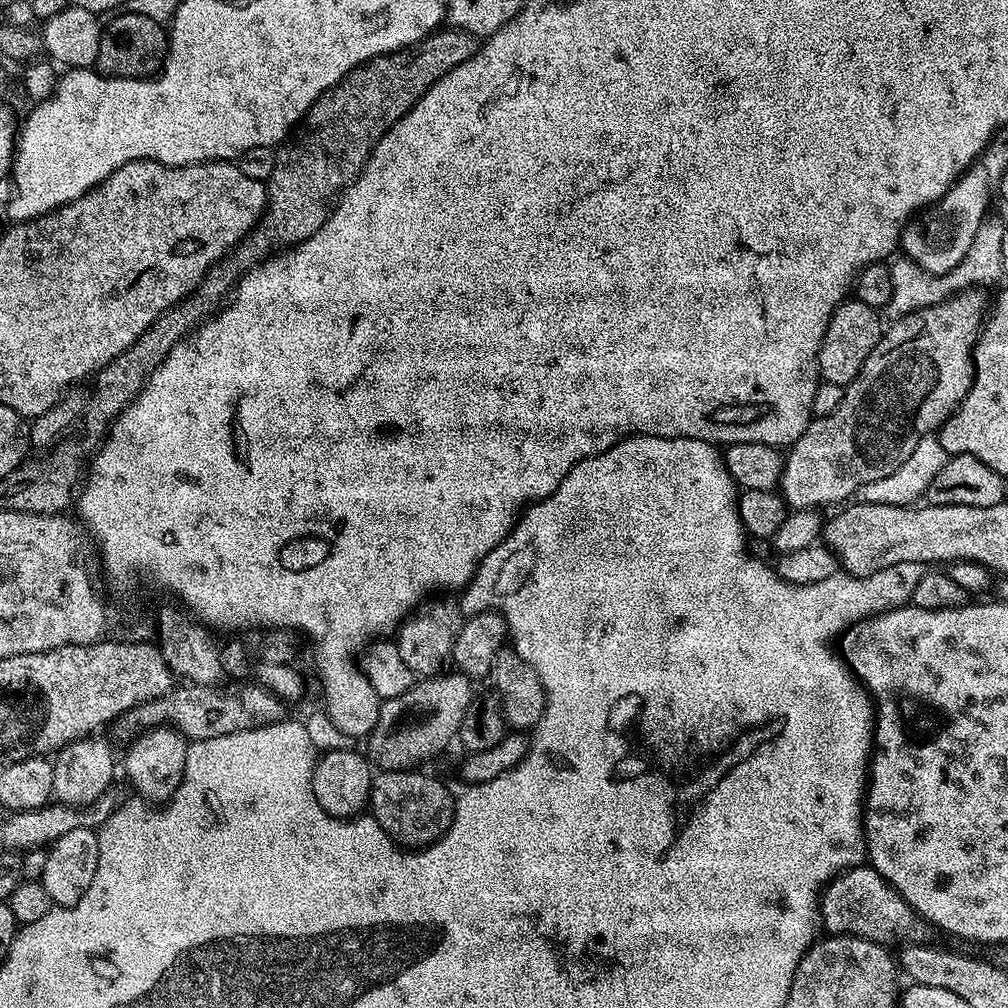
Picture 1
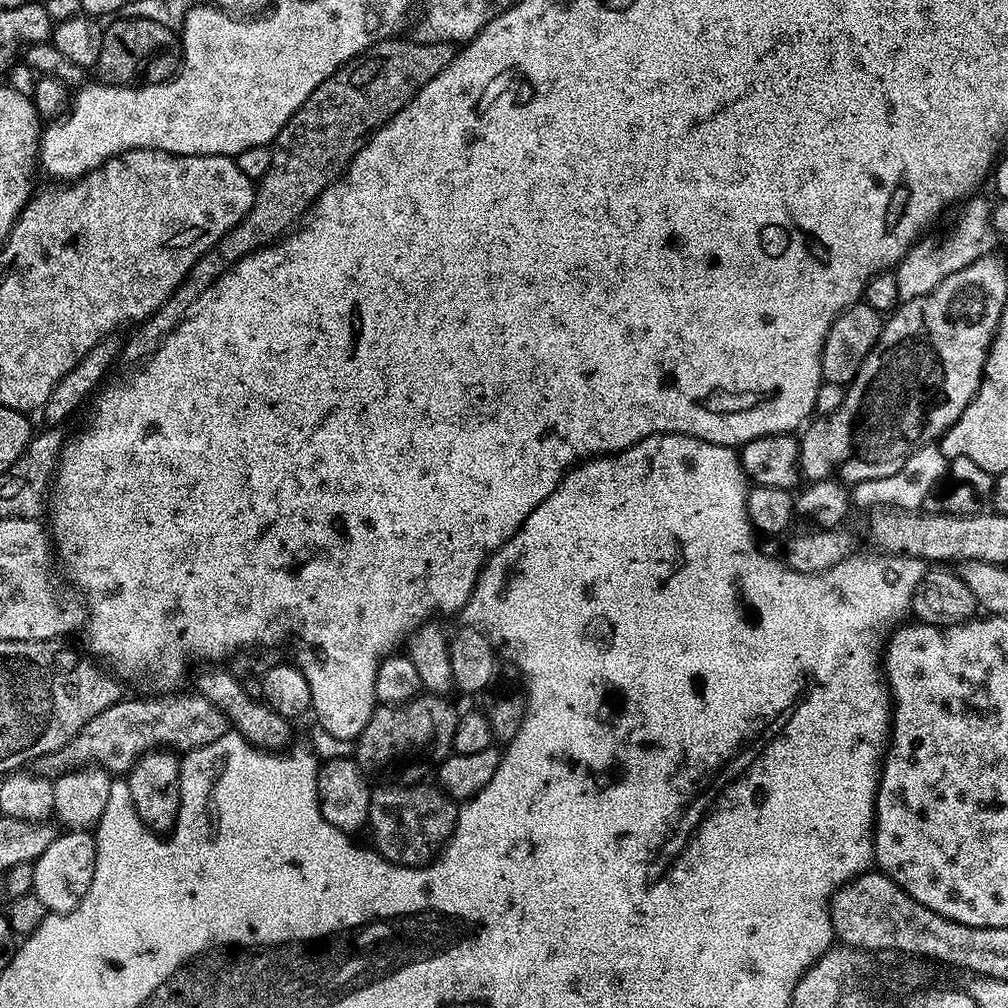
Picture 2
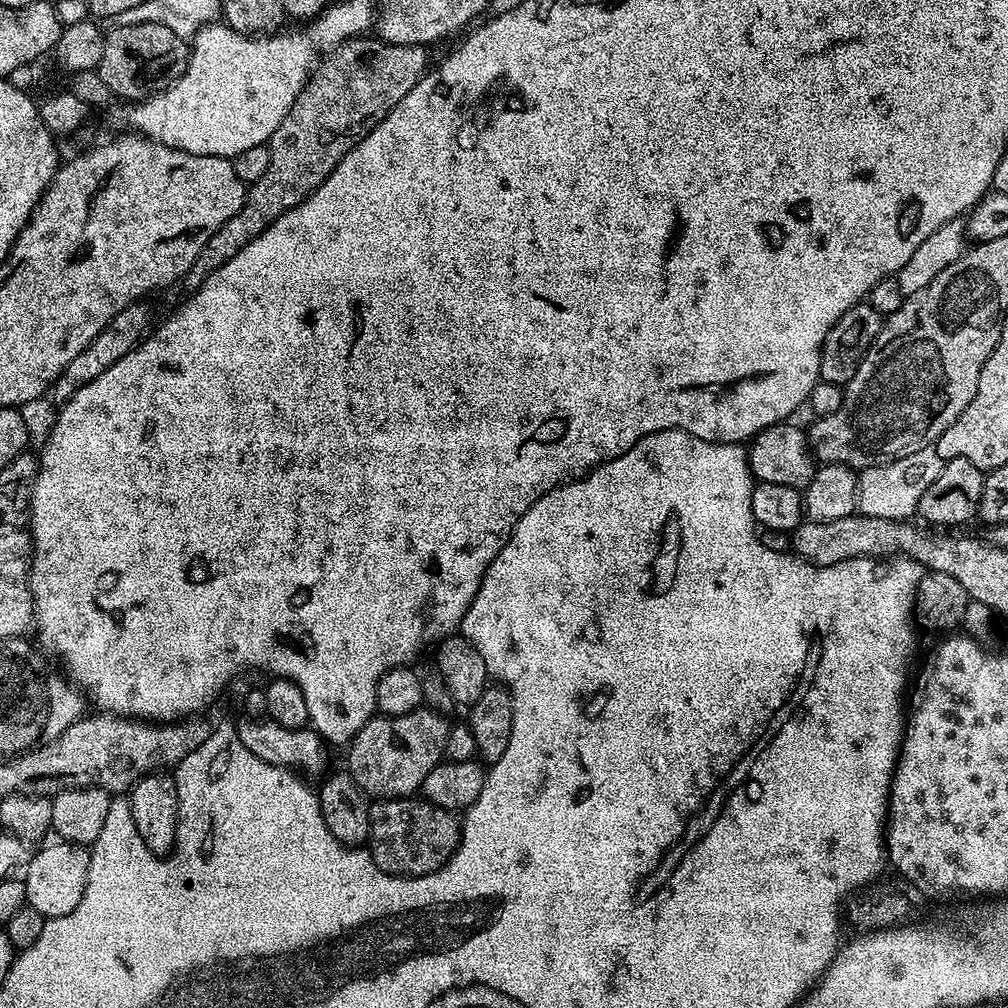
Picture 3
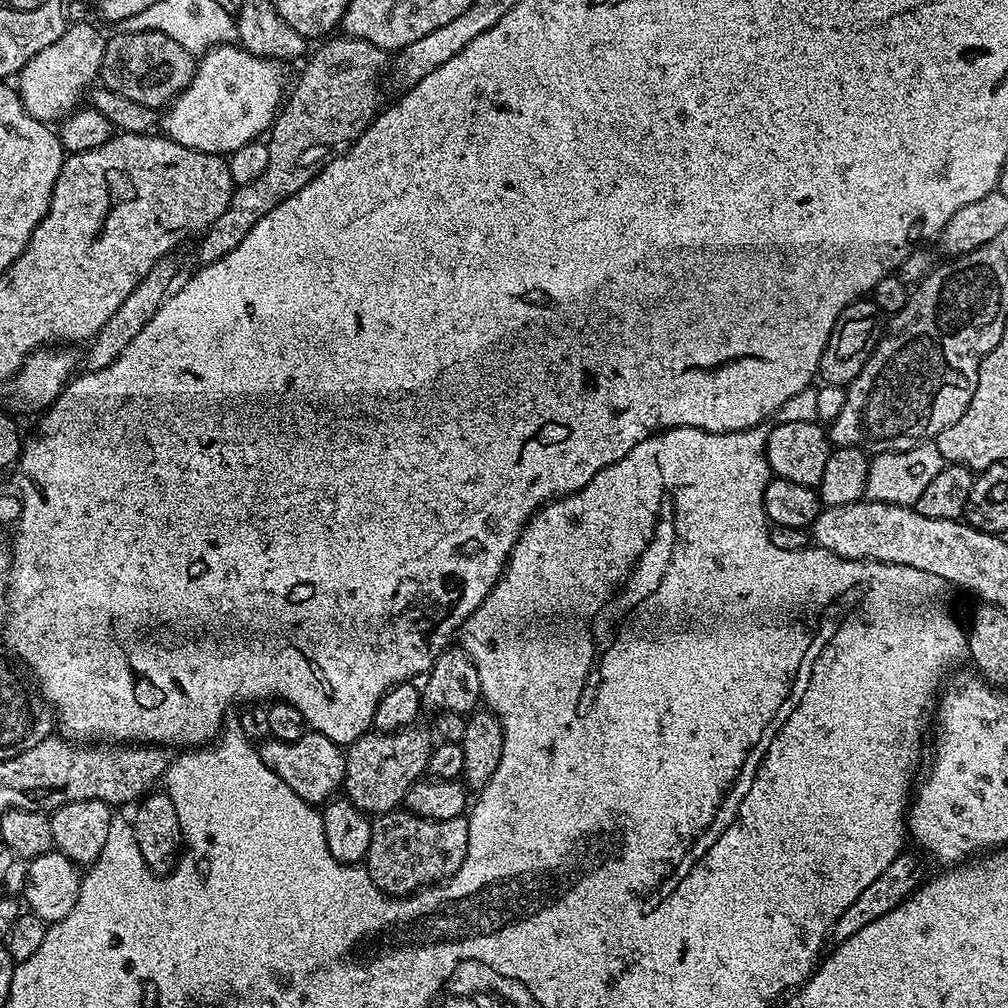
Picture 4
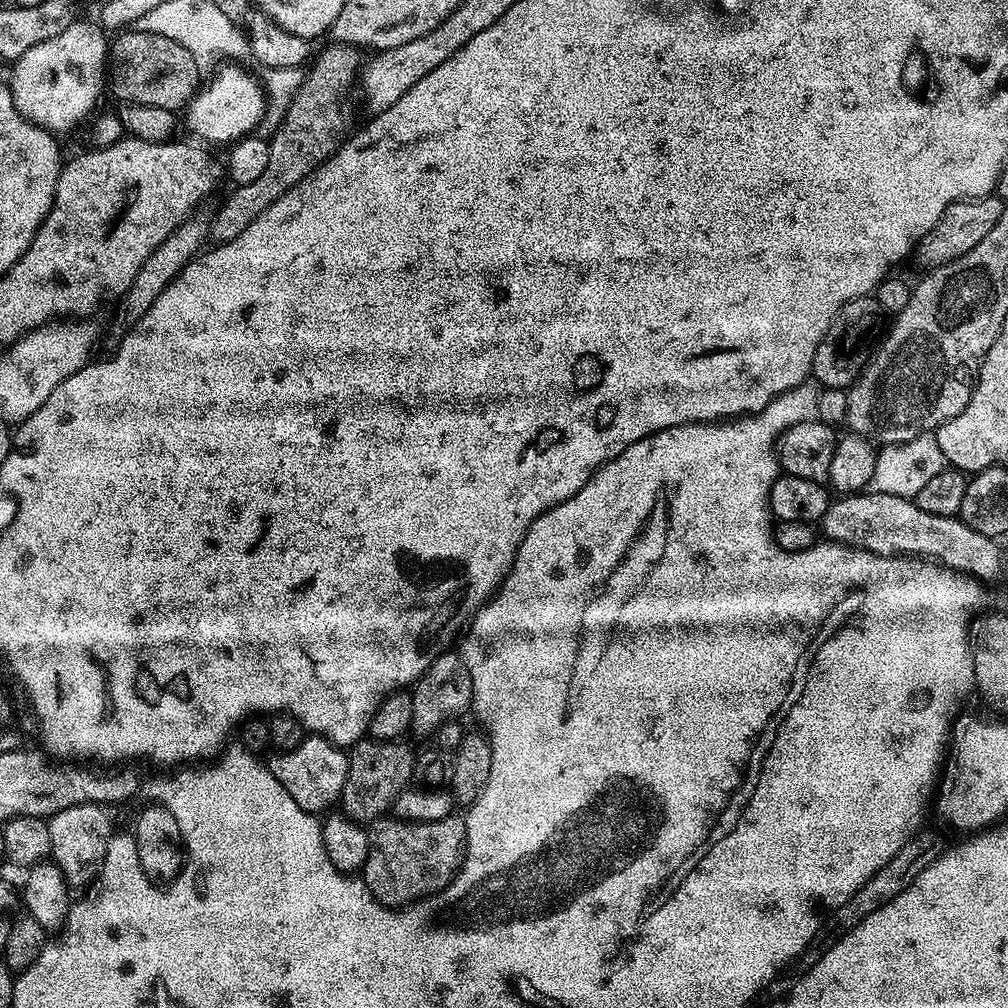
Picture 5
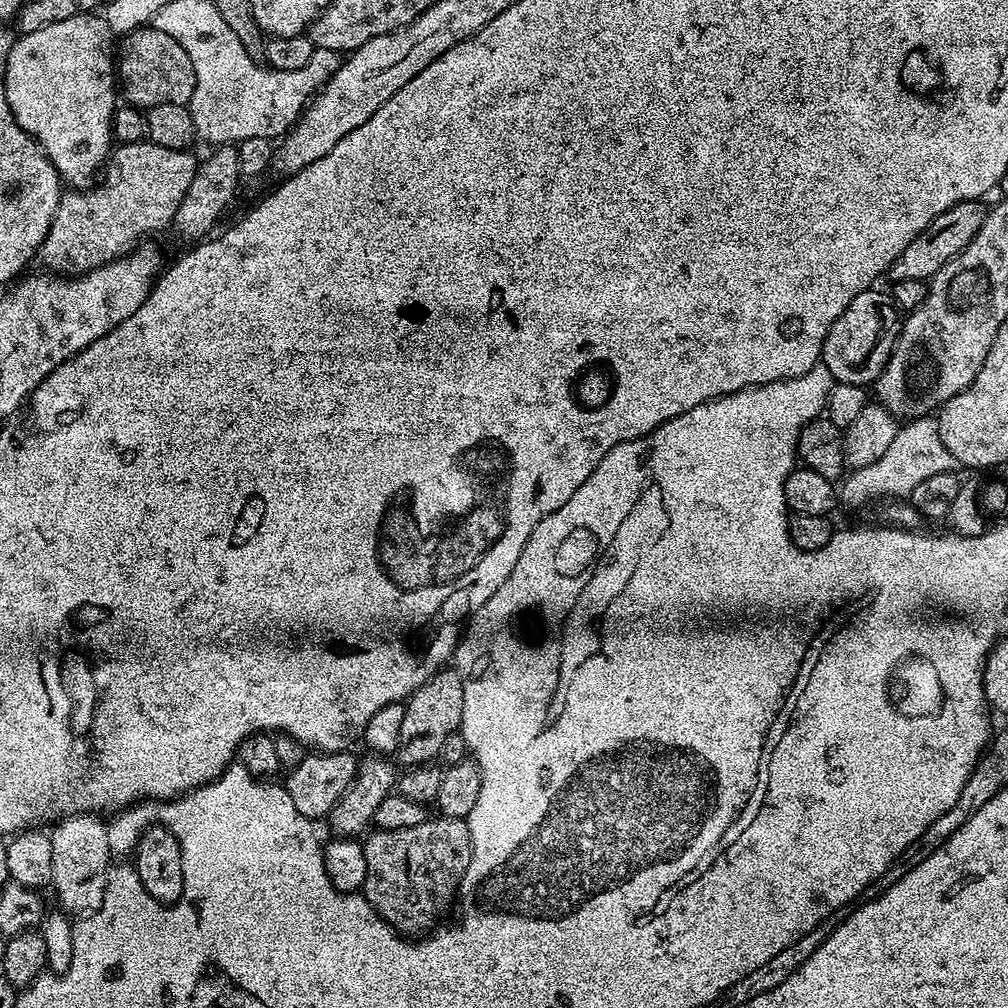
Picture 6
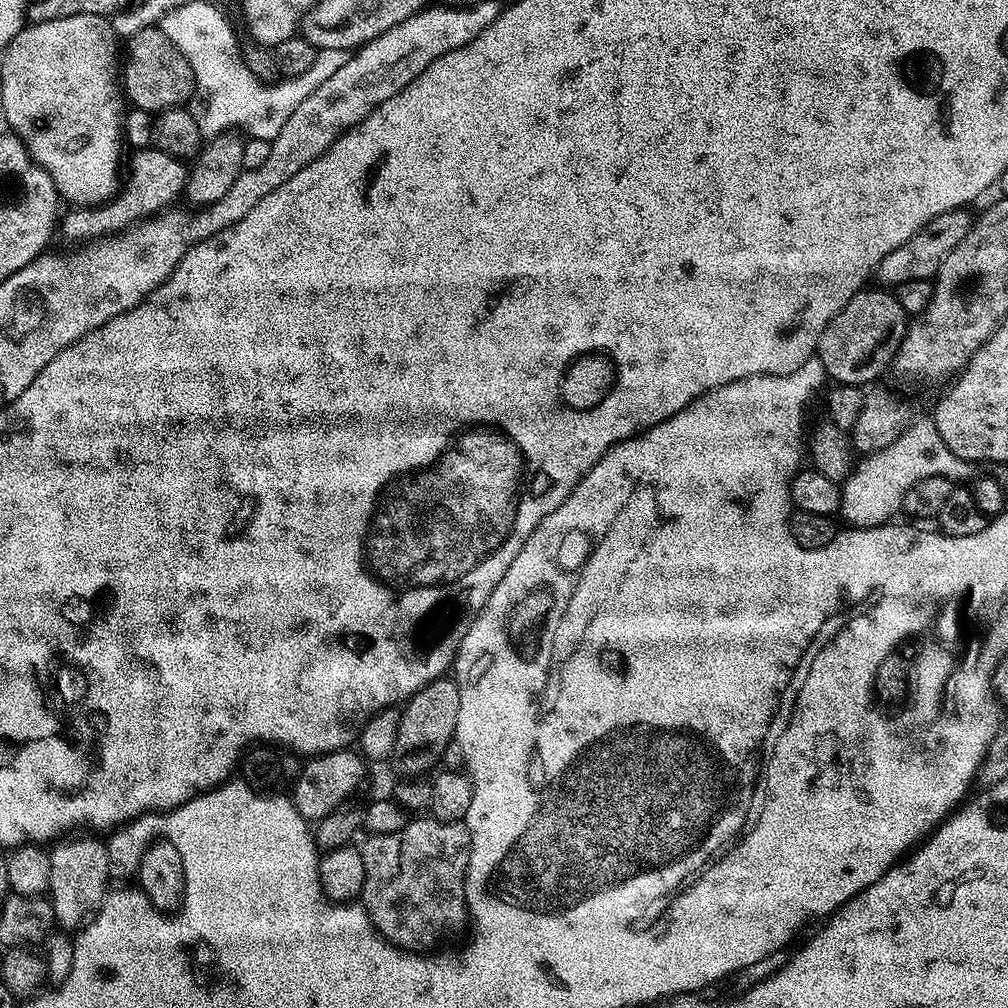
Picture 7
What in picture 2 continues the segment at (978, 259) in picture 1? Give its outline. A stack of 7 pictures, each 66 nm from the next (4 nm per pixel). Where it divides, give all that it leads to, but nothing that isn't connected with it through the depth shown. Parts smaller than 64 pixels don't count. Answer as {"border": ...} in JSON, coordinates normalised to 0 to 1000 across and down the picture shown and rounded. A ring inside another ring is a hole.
{"border":[[[965,193],[955,203],[957,206],[952,219],[945,224],[944,231],[934,242],[924,242],[920,236],[914,237],[906,242],[904,248],[893,257],[887,269],[891,276],[891,292],[894,299],[906,298],[915,292],[923,292],[923,288],[927,288],[939,274],[954,268],[960,262],[965,262],[970,255],[979,254],[987,247],[984,245],[987,244],[990,234],[984,224],[985,203],[982,198],[980,202],[979,196],[972,193]]]}

